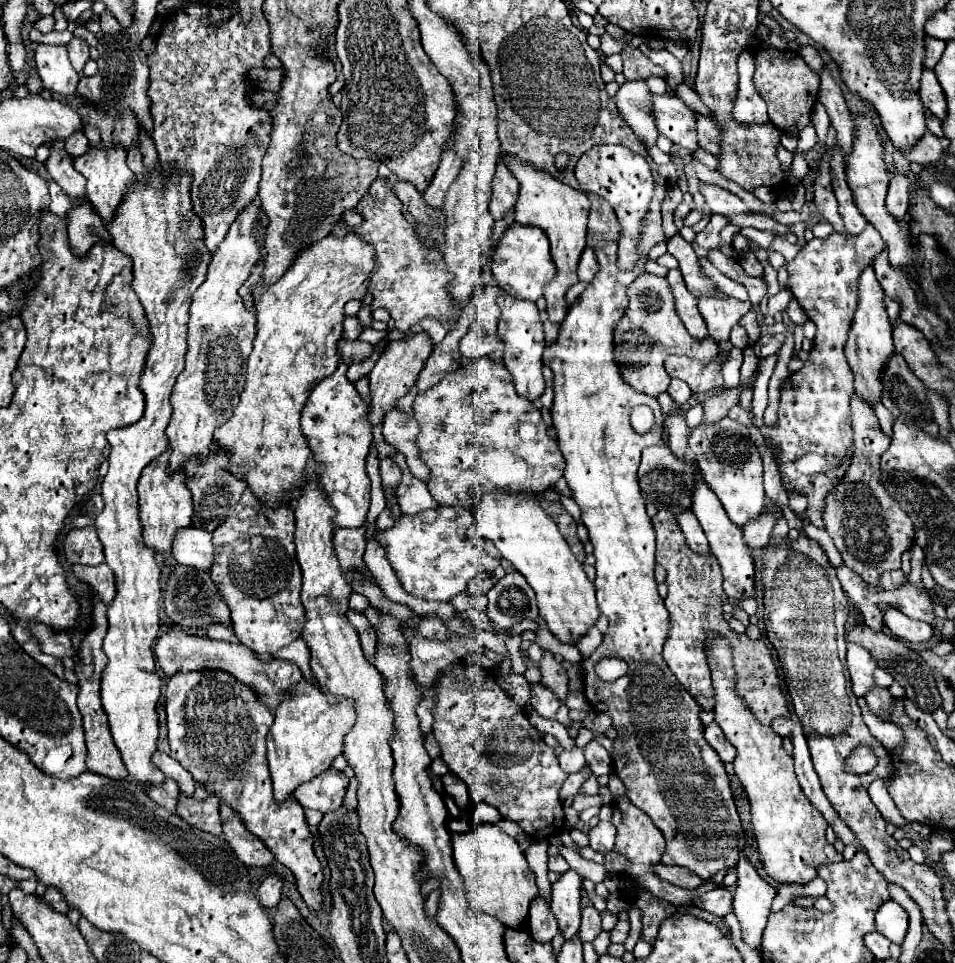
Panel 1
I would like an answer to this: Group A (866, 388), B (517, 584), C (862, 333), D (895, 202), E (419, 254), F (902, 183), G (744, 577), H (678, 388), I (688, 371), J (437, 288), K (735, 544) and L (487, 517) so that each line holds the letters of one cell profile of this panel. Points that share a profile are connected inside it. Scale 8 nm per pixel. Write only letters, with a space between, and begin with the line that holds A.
A C
B
D F
E J
G K
H
I
L

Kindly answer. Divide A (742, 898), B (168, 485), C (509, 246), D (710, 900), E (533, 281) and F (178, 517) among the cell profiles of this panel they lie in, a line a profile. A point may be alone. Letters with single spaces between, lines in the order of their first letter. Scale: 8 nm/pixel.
A
B F
C E
D

